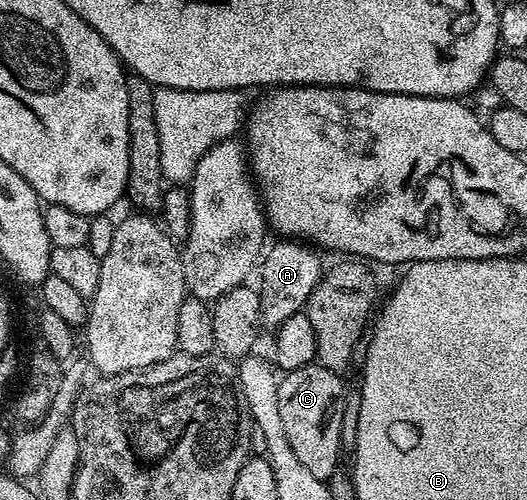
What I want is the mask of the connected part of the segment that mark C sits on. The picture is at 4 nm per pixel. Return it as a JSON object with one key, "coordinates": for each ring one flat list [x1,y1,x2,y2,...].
{"coordinates":[[315,361,307,367,285,372,278,385,280,421,284,421,284,433,288,433,288,445,292,453,300,457,300,465,304,465,313,476,327,481,340,467,338,454,342,451,342,422,346,419,346,387,342,384,342,378,339,372,323,367]]}

